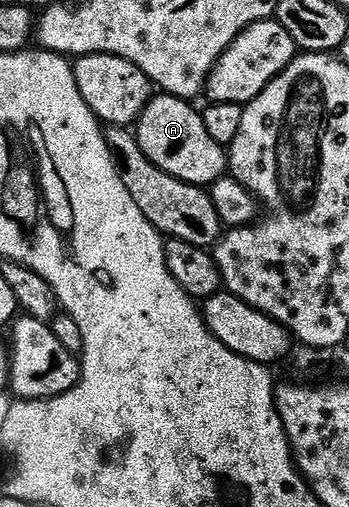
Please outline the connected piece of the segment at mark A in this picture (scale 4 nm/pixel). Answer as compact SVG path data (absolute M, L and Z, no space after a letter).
M157 94L140 114L134 134L146 157L150 157L150 161L166 173L187 183L211 185L225 174L228 157L225 148L219 147L214 137L206 133L203 114L192 107L195 106L187 99Z

